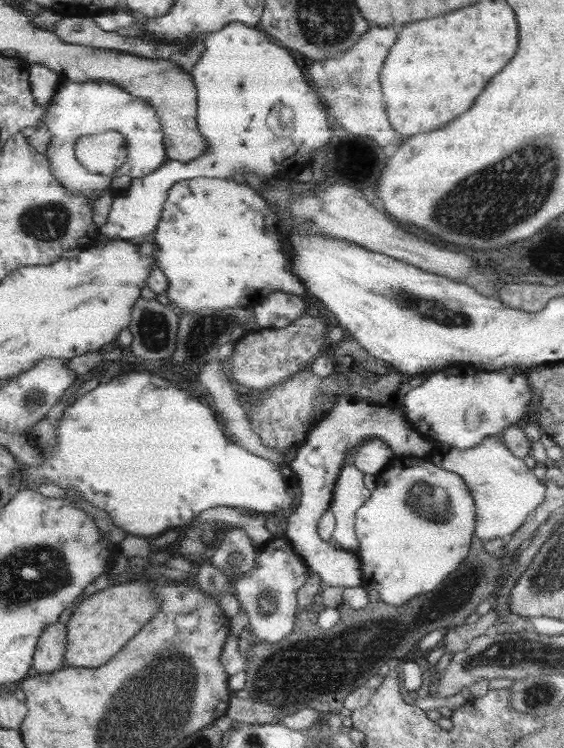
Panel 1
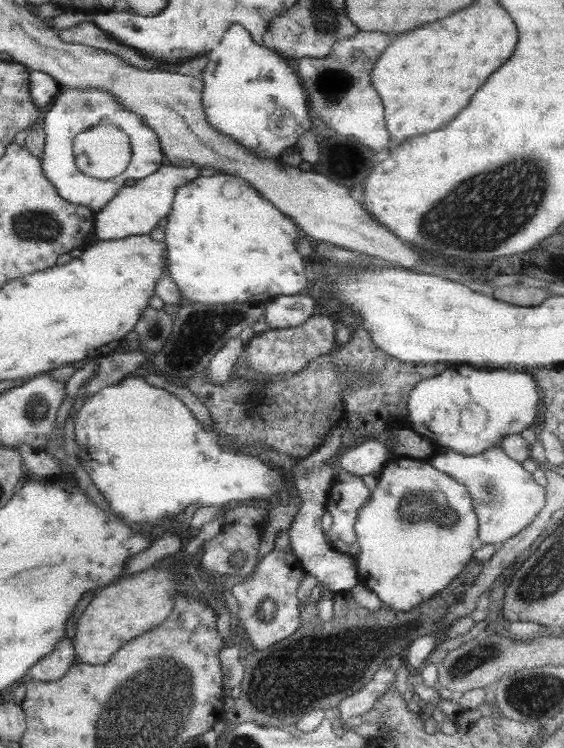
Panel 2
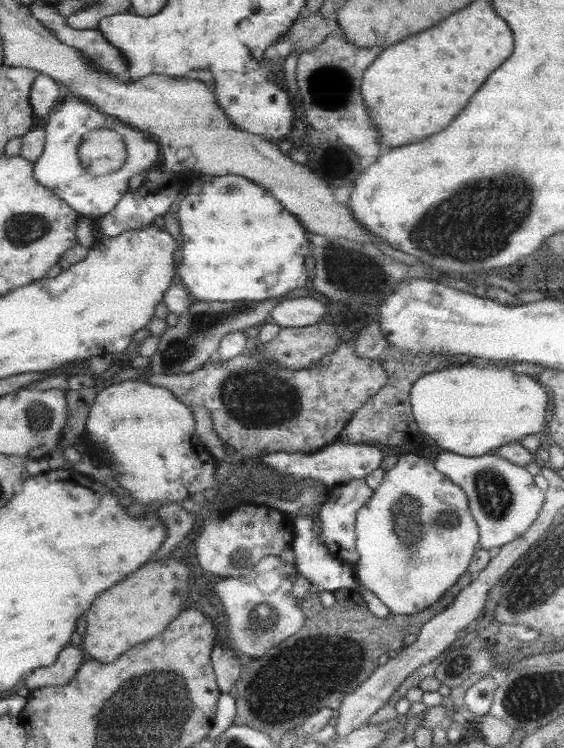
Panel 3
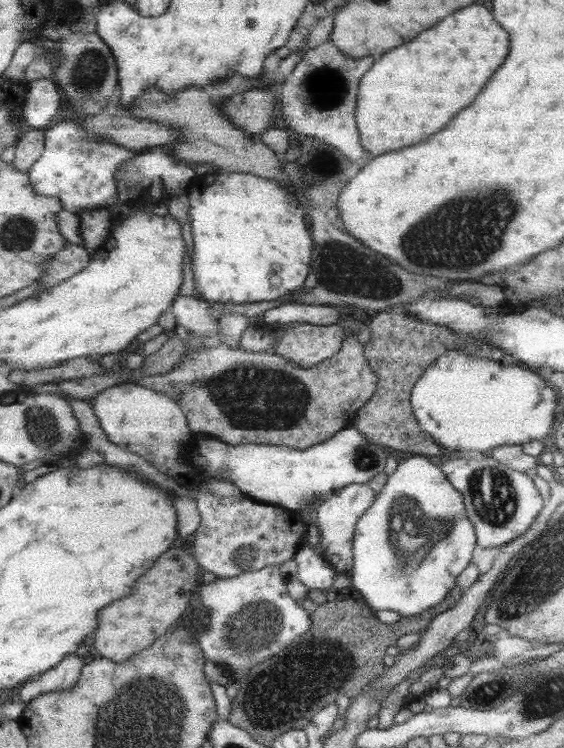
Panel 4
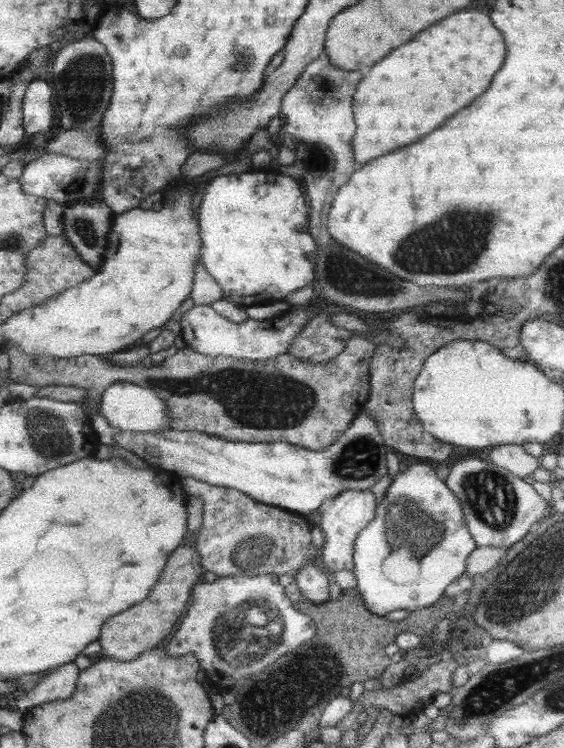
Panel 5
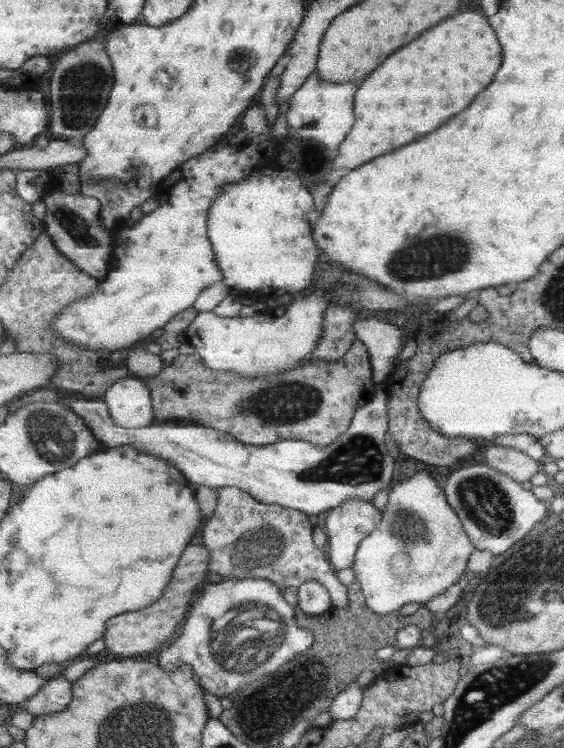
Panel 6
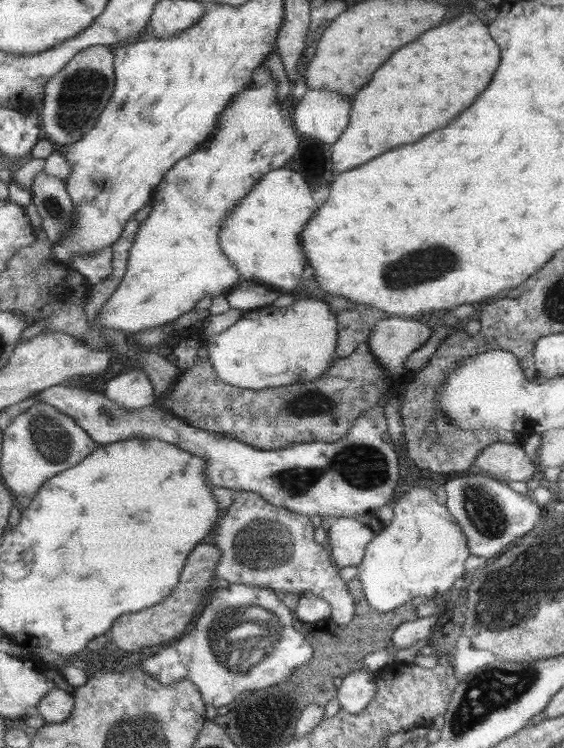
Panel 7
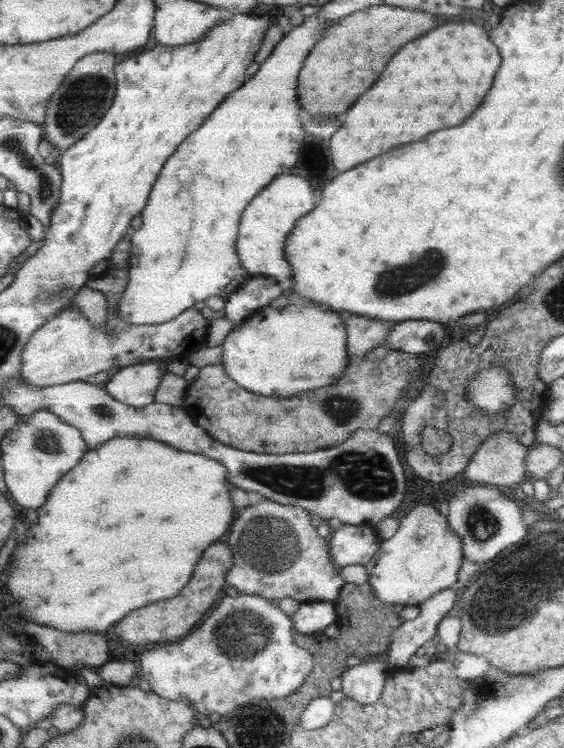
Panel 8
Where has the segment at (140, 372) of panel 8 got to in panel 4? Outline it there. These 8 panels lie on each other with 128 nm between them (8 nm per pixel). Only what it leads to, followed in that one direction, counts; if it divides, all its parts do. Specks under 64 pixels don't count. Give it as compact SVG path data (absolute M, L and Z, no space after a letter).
M128 382L101 390L90 402L110 442L142 456L158 472L180 482L181 487L194 487L203 482L203 472L191 462L196 433L188 427L180 405L168 395Z

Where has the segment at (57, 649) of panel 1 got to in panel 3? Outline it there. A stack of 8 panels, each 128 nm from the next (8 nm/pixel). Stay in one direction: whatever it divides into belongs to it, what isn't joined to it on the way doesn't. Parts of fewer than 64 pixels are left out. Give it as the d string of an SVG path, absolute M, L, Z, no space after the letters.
M68 644L58 653L58 658L52 665L38 667L31 671L26 677L26 688L33 691L43 686L68 684L85 659L80 646Z

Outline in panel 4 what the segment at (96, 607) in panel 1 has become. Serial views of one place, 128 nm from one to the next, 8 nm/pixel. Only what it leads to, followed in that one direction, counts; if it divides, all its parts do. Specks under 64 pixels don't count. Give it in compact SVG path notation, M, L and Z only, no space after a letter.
M179 544L178 548L162 554L154 562L154 568L138 578L134 590L124 600L120 598L98 612L93 647L95 655L112 662L128 661L134 652L148 648L158 636L174 628L182 620L184 610L190 607L188 601L198 583L198 567L195 559Z

